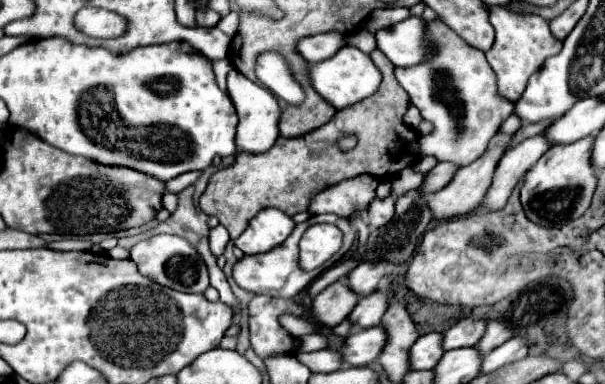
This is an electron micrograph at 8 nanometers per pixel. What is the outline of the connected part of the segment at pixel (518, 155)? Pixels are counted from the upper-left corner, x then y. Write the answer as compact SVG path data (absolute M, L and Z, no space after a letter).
M540 133L536 137L524 139L522 143L518 143L510 151L506 151L506 155L502 157L502 161L494 173L492 187L490 187L482 207L488 211L502 209L506 205L510 193L514 191L514 187L524 177L524 173L546 153L546 149L550 149L550 141L548 141L548 137L544 137L544 133Z

